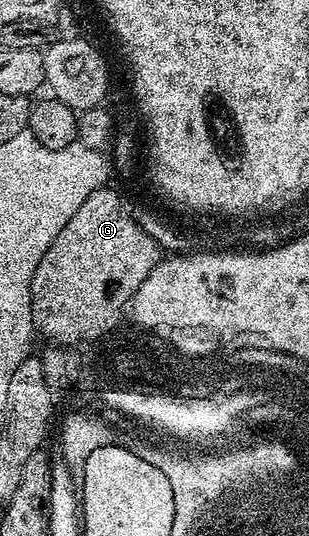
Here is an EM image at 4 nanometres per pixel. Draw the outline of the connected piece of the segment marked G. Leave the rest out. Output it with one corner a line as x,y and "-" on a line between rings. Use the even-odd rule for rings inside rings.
111,186
93,190
93,194
81,202
77,214
65,222
61,234
53,238
41,262
37,262
31,283
31,321
35,323
36,333
45,331
55,339
73,341
99,335
104,330
112,331
124,319
141,282
149,278
160,259
157,242
145,234
142,223
125,206
122,195

